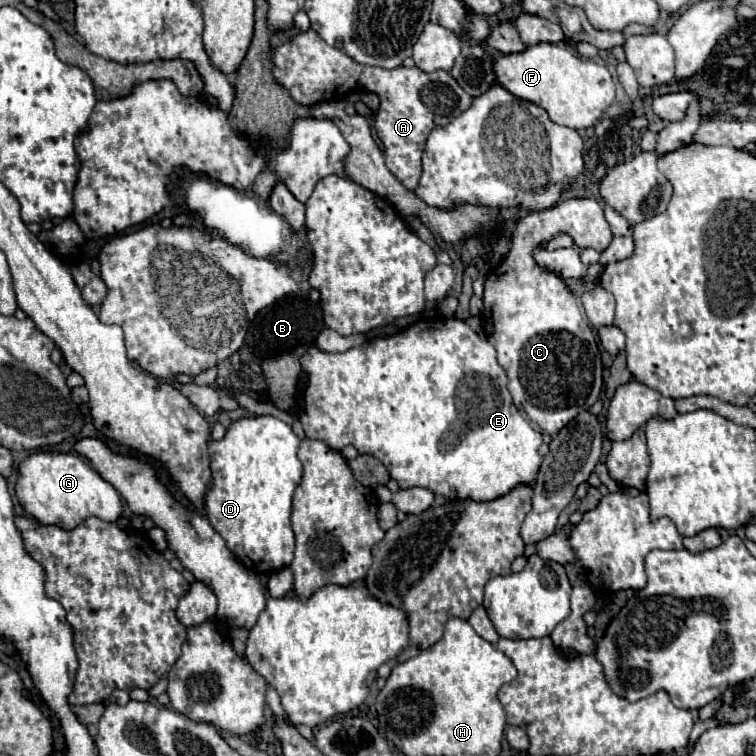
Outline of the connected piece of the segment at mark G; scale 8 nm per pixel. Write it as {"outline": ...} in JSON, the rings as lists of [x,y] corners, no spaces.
{"outline":[[[37,453],[23,459],[15,491],[23,509],[43,525],[71,529],[87,517],[113,523],[123,515],[123,501],[119,493],[103,481],[83,457],[73,453]]]}

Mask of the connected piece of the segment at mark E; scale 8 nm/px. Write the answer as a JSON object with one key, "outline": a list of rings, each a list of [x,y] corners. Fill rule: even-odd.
{"outline":[[[421,319],[415,325],[411,325],[409,329],[395,333],[391,337],[381,337],[381,339],[373,339],[367,341],[363,345],[351,347],[345,353],[327,353],[321,351],[315,343],[309,345],[307,353],[301,357],[301,369],[307,373],[309,377],[309,385],[305,389],[305,405],[303,411],[299,415],[303,429],[307,433],[307,437],[311,439],[321,439],[327,445],[331,445],[333,449],[341,451],[347,445],[353,445],[361,455],[373,455],[375,459],[379,459],[391,479],[395,479],[399,483],[401,489],[409,489],[409,487],[423,487],[429,489],[433,495],[443,495],[445,499],[473,499],[473,501],[491,501],[497,499],[505,493],[509,493],[511,489],[515,489],[517,485],[529,485],[535,487],[535,479],[541,467],[543,457],[539,455],[539,447],[543,443],[543,435],[539,431],[535,431],[519,413],[519,409],[513,405],[511,395],[507,391],[507,375],[503,371],[503,367],[497,363],[495,357],[495,347],[489,341],[483,341],[477,337],[477,333],[461,319]]]}

